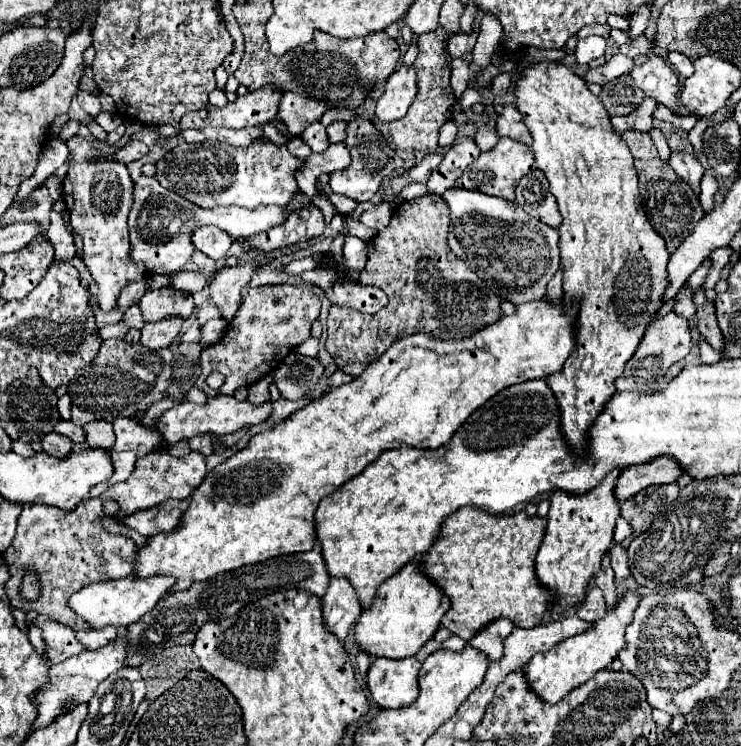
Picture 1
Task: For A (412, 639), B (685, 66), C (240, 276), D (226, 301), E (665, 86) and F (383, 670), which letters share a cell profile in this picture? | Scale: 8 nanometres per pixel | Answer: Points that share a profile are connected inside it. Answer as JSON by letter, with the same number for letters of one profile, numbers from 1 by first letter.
{"A":1,"B":2,"C":3,"D":3,"E":4,"F":5}

